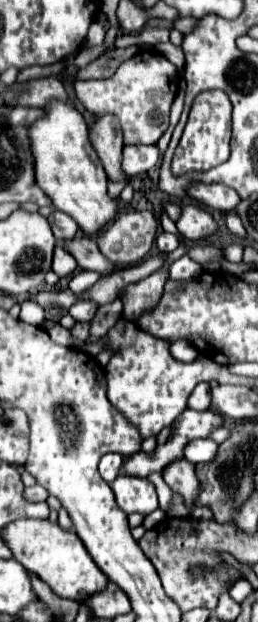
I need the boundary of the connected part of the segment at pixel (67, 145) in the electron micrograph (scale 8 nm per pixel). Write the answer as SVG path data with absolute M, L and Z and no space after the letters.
M50 101L44 115L28 129L36 185L46 191L54 207L68 213L86 235L96 235L116 217L118 205L106 193L106 173L90 145L84 117L68 101Z

